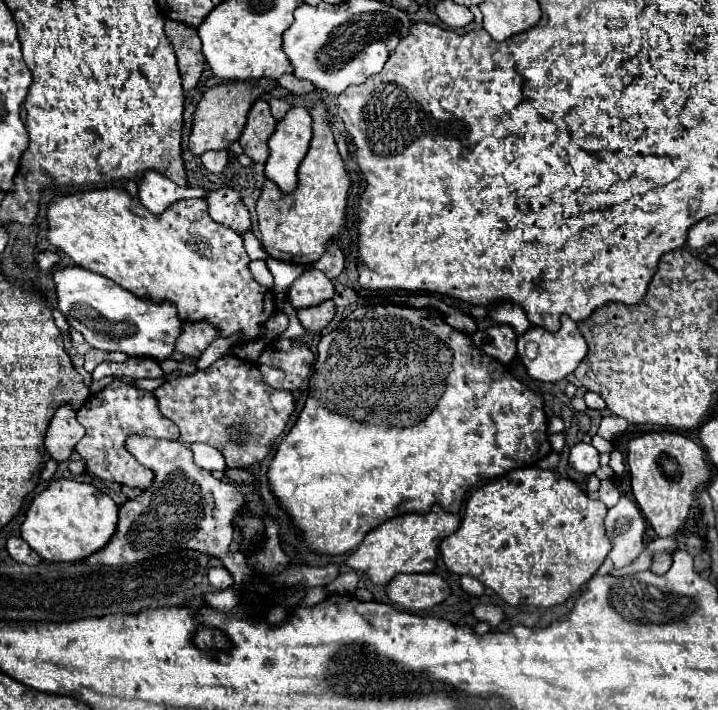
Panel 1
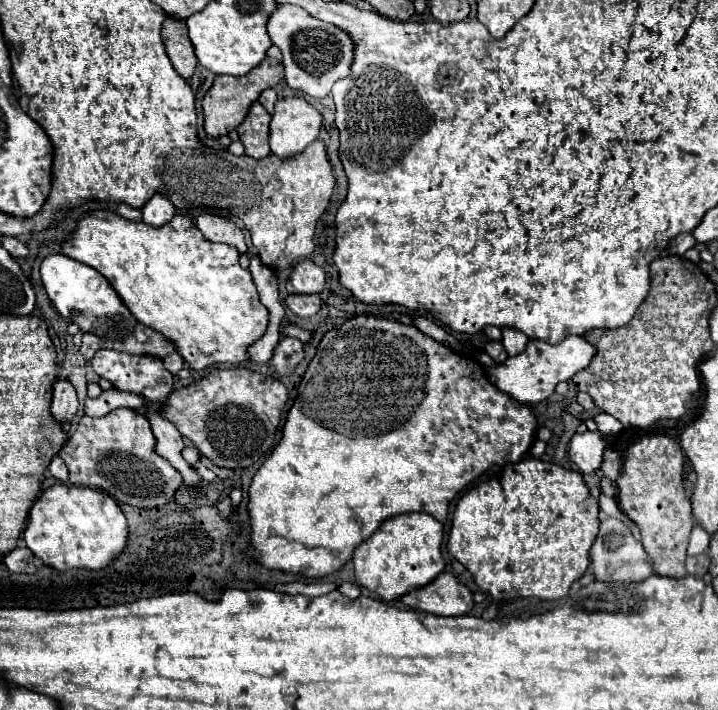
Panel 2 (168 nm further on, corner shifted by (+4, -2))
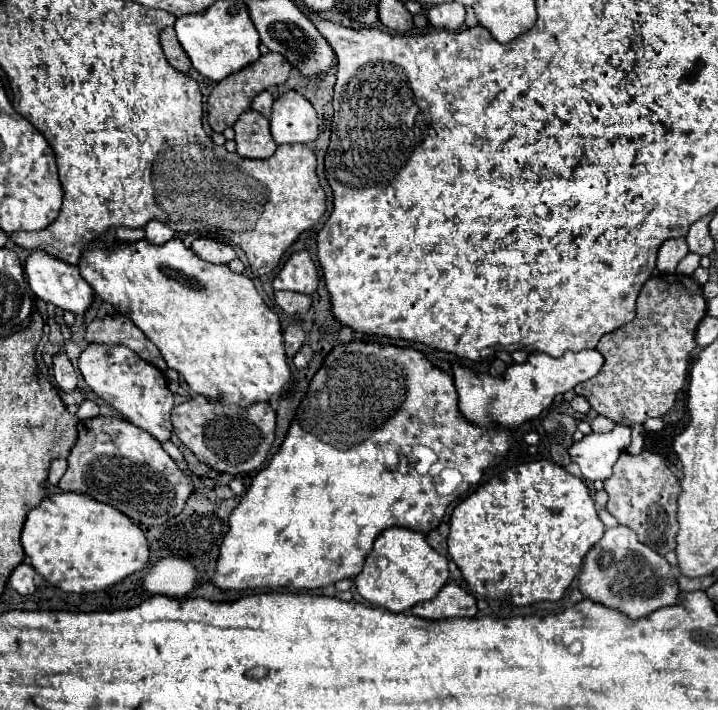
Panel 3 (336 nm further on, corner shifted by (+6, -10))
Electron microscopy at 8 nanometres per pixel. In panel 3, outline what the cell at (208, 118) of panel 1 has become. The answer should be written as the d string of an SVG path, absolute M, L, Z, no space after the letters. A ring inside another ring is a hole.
M269 52L269 54L261 54L259 60L251 62L249 66L235 72L233 76L227 76L225 80L217 82L217 86L213 88L213 92L207 100L207 116L209 116L211 128L217 130L217 132L223 132L225 128L233 126L235 120L251 106L253 98L259 92L267 90L269 86L283 84L289 78L289 72L291 72L291 64L279 52Z

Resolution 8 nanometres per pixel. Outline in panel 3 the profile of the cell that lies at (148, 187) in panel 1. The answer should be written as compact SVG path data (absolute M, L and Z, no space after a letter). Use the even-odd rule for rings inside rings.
M151 220L147 226L145 226L145 240L155 244L155 246L161 246L165 242L169 242L173 238L173 232L171 228L167 228L165 224L161 224L159 220Z

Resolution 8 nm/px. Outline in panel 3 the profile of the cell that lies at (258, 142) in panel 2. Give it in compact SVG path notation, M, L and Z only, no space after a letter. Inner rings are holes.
M247 110L233 126L237 154L243 158L269 158L275 154L277 144L269 132L269 120L255 110Z

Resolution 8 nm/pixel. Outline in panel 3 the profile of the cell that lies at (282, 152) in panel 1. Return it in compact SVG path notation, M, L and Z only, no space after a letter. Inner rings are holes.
M289 90L273 102L271 136L277 144L307 144L319 136L315 108L297 90Z

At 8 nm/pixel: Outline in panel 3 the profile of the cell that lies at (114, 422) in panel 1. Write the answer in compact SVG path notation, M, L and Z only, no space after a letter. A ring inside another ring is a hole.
M97 416L93 420L87 420L87 432L85 432L85 420L79 422L79 438L77 444L73 446L69 454L69 468L65 476L59 480L59 488L65 492L81 492L85 496L91 496L99 502L105 502L137 524L163 524L169 518L175 518L187 498L193 492L193 480L187 476L175 460L161 448L161 444L149 436L145 430L137 428L135 424L121 420L121 418L107 418L107 416Z

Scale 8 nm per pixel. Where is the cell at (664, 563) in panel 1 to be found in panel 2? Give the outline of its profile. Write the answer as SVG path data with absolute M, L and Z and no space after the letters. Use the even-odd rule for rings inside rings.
M661 434L641 436L625 454L623 470L617 478L619 508L639 526L641 542L653 560L655 574L683 578L689 534L693 528L691 502L683 490L685 454L677 440Z

